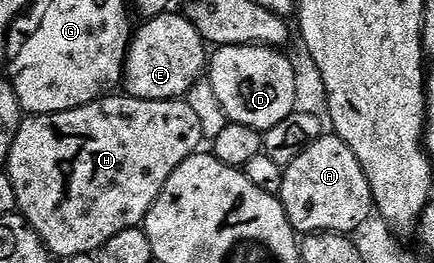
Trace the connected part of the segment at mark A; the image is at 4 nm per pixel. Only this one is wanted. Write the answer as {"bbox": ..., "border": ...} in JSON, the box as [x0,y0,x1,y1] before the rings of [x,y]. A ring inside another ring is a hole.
{"bbox":[279,135,374,235],"border":[[[326,135],[319,138],[315,143],[311,143],[311,147],[303,150],[291,164],[284,166],[284,171],[285,179],[279,200],[285,206],[285,214],[298,234],[343,233],[352,235],[357,227],[362,226],[369,217],[374,216],[373,192],[369,186],[367,175],[355,155],[355,151],[347,145],[342,137]]]}

